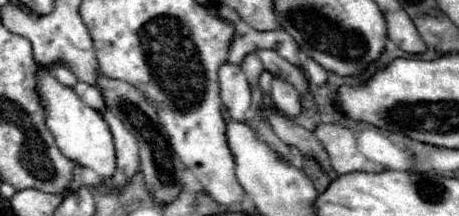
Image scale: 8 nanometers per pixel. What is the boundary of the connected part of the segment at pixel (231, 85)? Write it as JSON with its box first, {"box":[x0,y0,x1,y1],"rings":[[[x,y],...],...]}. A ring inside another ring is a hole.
{"box":[219,64,251,122],"rings":[[[223,64],[219,70],[221,100],[229,112],[229,118],[235,122],[245,122],[245,112],[251,108],[251,88],[241,70],[235,64]]]}

